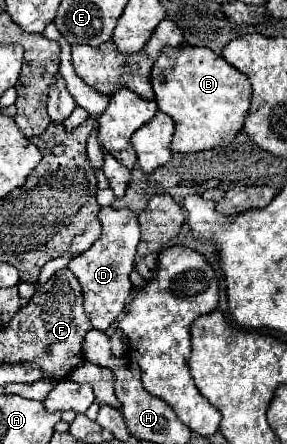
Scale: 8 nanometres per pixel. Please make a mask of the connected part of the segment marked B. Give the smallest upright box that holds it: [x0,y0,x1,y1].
[152,46,252,154]

